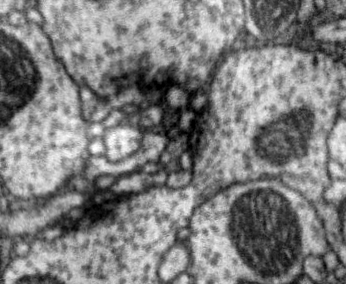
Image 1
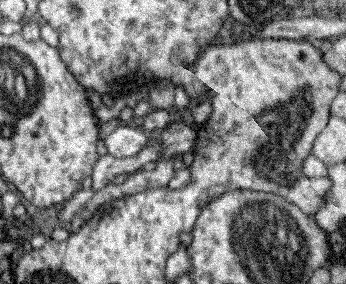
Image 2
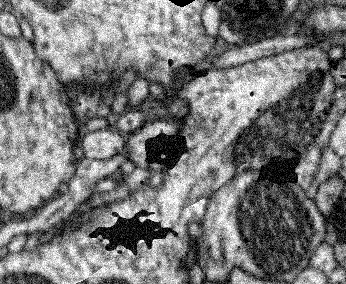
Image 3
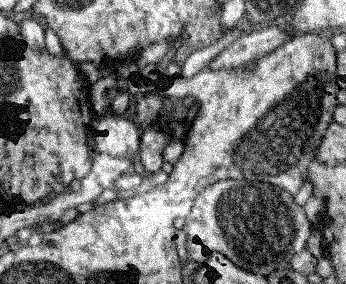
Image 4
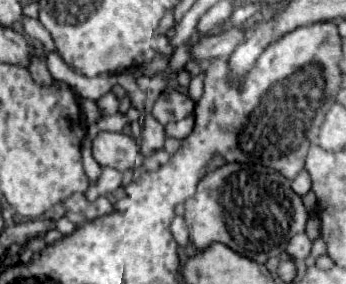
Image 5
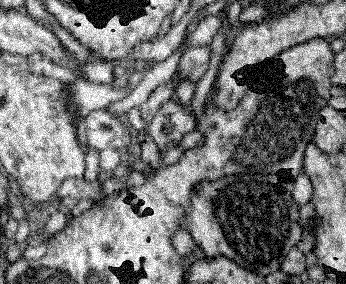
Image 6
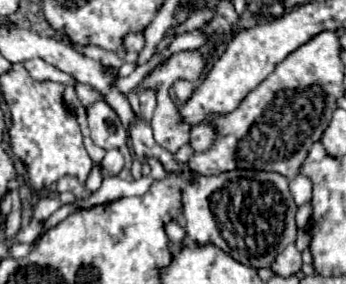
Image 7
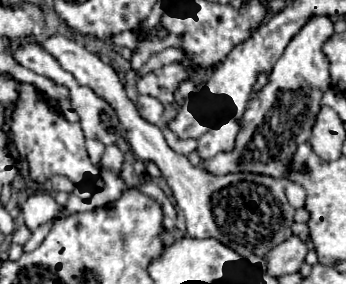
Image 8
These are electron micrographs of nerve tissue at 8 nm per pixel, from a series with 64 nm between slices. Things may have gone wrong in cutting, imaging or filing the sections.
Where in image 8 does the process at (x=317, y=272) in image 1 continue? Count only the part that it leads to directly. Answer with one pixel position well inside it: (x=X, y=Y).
(x=287, y=258)

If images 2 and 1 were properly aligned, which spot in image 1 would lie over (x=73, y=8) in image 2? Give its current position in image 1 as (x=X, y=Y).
(x=65, y=0)

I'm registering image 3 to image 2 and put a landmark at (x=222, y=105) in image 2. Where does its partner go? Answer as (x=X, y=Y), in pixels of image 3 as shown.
(x=201, y=98)

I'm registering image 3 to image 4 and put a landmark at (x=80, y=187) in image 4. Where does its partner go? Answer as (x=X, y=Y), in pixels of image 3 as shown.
(x=67, y=193)

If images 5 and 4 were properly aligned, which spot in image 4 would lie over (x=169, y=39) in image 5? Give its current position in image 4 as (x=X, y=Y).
(x=173, y=52)

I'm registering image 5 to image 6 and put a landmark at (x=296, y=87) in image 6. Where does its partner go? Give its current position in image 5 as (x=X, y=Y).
(x=302, y=76)

